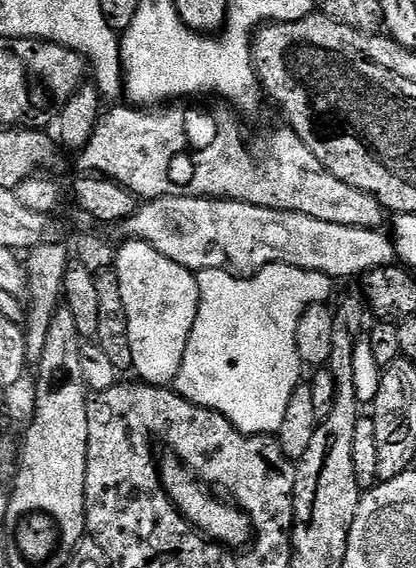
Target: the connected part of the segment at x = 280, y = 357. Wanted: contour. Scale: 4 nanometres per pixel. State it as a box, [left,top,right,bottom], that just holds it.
[175,265,335,435]

